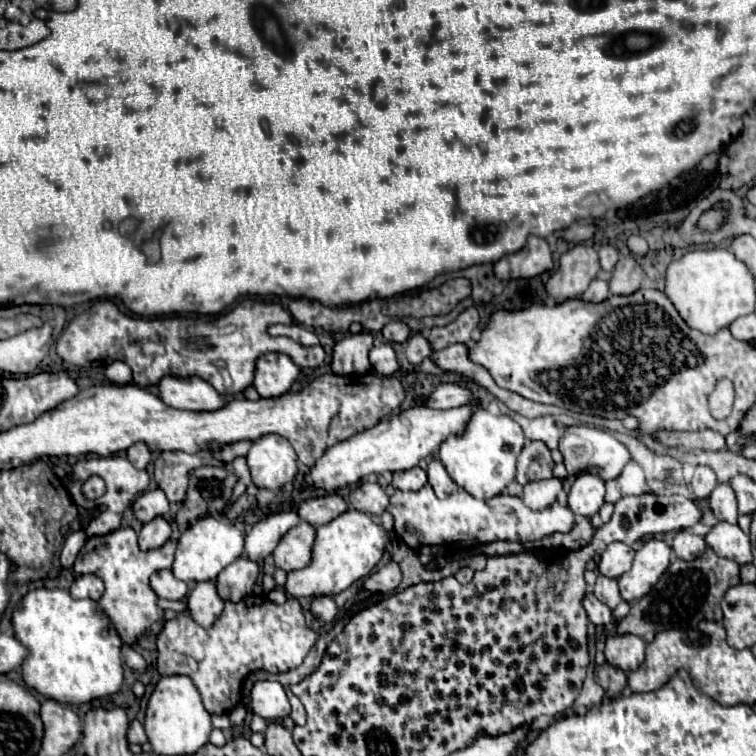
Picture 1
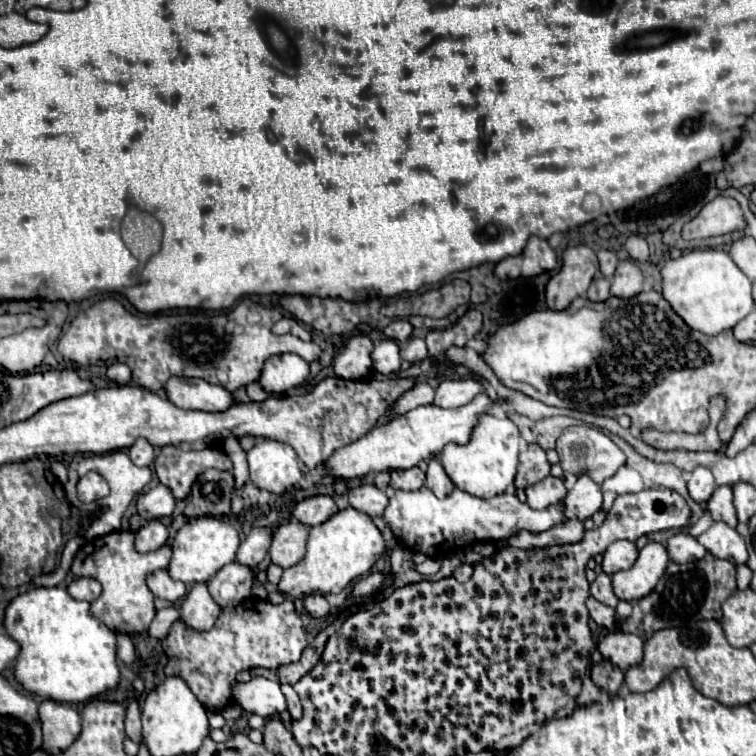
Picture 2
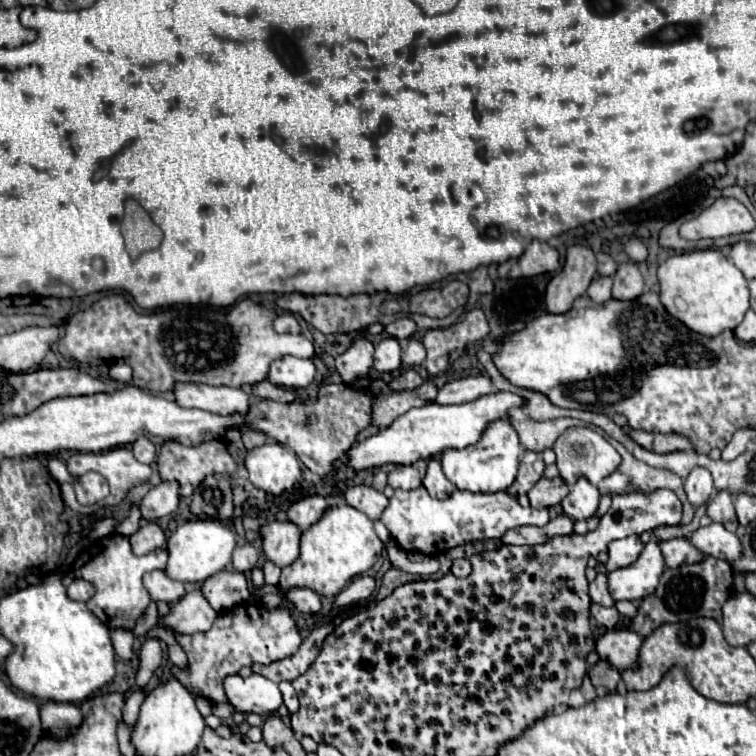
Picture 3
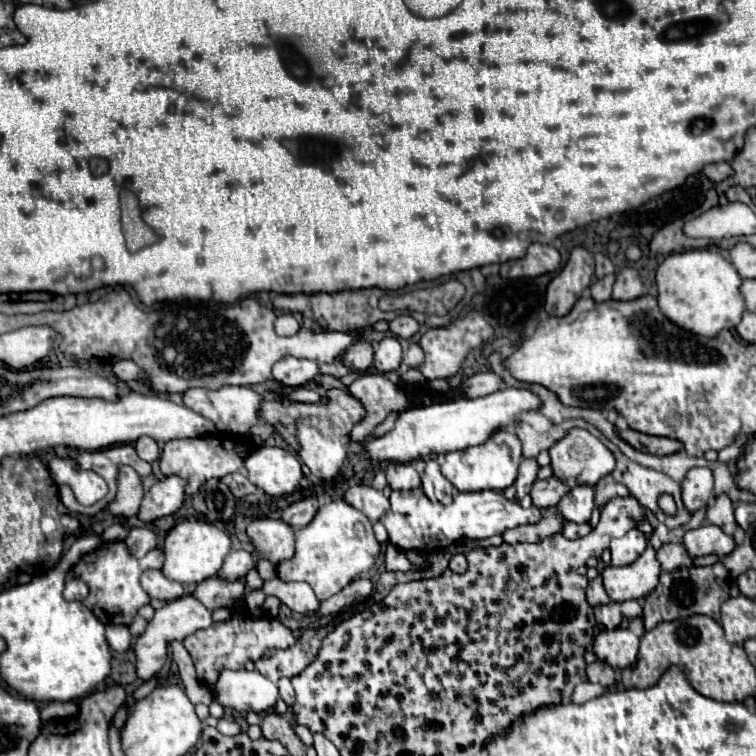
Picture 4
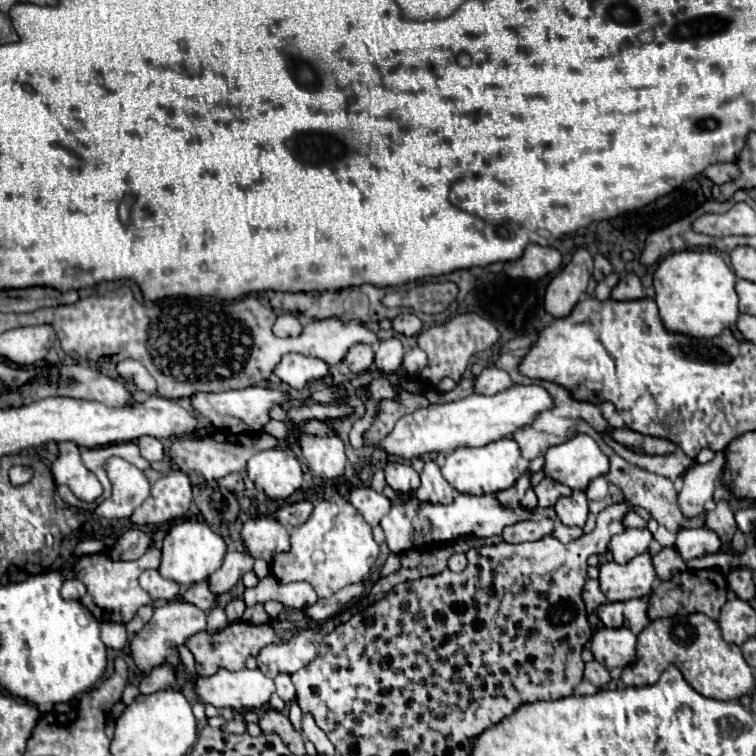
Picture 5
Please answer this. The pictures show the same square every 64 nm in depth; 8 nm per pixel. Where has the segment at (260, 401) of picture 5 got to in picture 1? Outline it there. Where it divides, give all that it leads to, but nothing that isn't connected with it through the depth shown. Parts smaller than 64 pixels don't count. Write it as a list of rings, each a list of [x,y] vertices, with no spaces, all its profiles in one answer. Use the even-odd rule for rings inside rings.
[[[164,376],[158,382],[158,396],[164,404],[180,410],[216,410],[224,404],[222,394],[218,394],[208,382],[198,376],[176,378]]]

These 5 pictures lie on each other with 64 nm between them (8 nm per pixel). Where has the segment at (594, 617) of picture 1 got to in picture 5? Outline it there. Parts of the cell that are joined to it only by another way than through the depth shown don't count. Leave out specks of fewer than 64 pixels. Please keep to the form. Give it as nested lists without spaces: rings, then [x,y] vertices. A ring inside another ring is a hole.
[[[606,602],[596,610],[596,614],[608,628],[620,628],[624,624],[622,602]]]

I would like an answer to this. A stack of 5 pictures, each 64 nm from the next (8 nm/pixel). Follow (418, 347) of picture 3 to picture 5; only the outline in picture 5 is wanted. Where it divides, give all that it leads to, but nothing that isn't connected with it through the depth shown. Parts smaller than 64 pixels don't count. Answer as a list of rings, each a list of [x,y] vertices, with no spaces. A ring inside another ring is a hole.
[[[412,348],[410,352],[406,352],[404,356],[404,368],[408,374],[416,374],[424,368],[426,364],[426,354],[420,348]]]

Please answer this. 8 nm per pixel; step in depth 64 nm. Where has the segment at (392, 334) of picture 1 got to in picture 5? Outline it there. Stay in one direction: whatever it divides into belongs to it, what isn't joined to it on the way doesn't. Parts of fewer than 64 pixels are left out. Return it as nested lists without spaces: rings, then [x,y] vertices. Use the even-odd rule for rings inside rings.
[[[398,314],[392,320],[392,330],[404,334],[404,336],[416,336],[422,330],[422,322],[414,314]]]

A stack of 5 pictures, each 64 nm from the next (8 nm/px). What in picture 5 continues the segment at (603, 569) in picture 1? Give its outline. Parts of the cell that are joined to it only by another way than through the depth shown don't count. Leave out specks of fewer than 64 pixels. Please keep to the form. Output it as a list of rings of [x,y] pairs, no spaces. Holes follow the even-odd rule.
[[[626,528],[622,534],[614,536],[612,542],[610,542],[614,562],[618,562],[618,564],[630,562],[634,556],[638,556],[638,554],[648,550],[650,540],[652,540],[652,534],[648,530]]]

